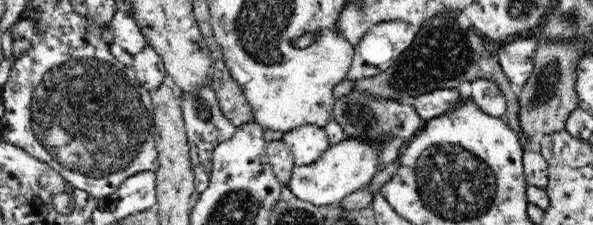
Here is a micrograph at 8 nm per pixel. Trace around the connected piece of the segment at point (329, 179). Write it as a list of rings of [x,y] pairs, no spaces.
[[[384,136],[371,138],[344,138],[335,146],[329,147],[321,158],[312,164],[293,166],[293,173],[287,182],[292,194],[300,200],[306,200],[316,206],[339,203],[346,196],[360,190],[372,180],[377,173],[377,166],[382,161],[382,149],[385,148]]]

